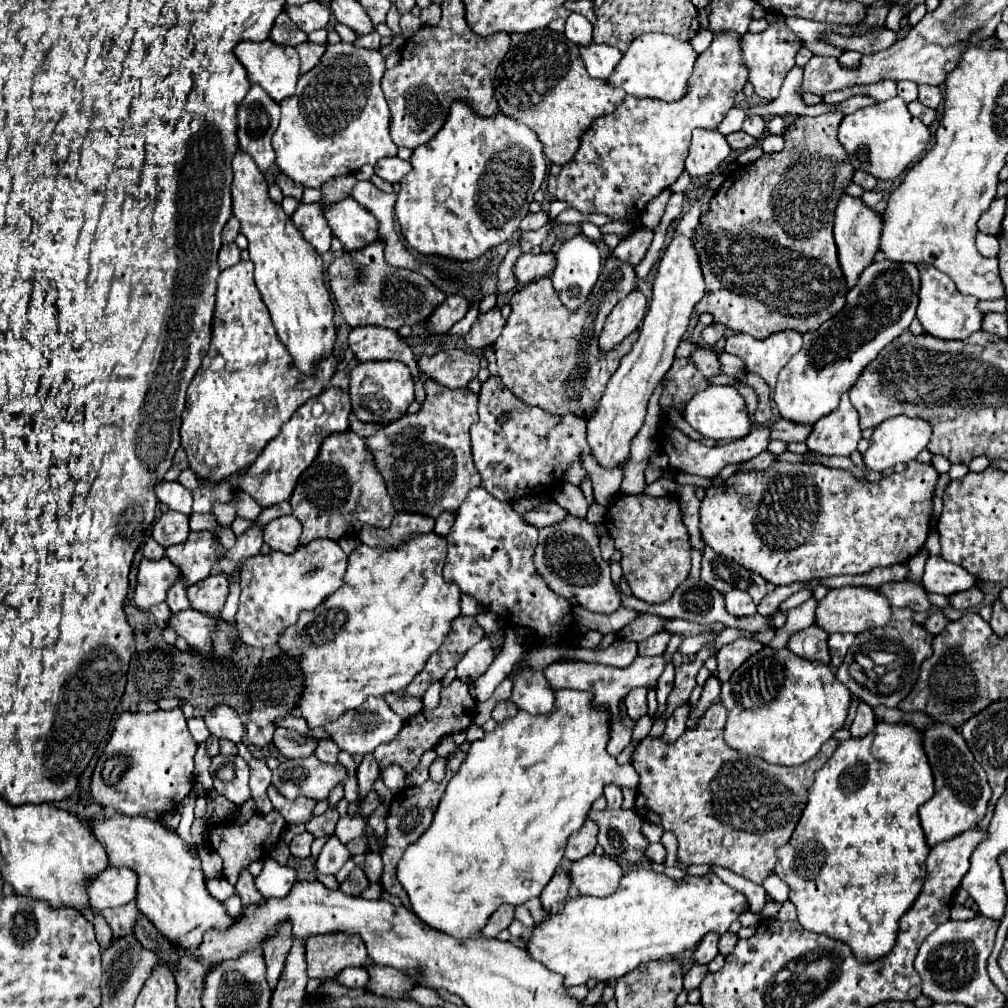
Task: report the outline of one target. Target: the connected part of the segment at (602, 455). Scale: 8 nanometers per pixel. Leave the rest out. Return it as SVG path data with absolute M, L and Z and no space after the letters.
M672 241L658 265L658 275L654 281L654 297L650 309L644 317L640 337L632 345L630 353L622 357L620 367L610 377L602 399L588 419L588 443L592 447L592 457L600 467L614 469L626 461L630 453L630 441L640 431L648 399L670 369L678 343L682 341L694 305L704 297L704 277L700 269L700 257L690 241Z

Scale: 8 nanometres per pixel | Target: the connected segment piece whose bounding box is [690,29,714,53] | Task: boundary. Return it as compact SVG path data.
M700 29L690 43L694 45L694 49L696 49L698 53L702 53L702 51L712 43L712 37L714 37L714 35L712 35L708 29Z

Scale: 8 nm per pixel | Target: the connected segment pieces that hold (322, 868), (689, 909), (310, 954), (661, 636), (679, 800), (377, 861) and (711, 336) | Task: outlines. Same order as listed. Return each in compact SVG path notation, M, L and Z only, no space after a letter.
M330 837L316 859L316 871L326 875L336 875L348 859L350 859L350 851L346 849L346 845L340 843L338 837Z
M634 869L624 875L620 887L610 897L576 897L568 899L562 907L562 913L548 913L542 923L536 925L532 939L528 943L528 951L534 959L544 963L550 971L566 977L566 985L582 985L588 979L610 981L618 979L640 963L648 963L654 959L674 957L696 947L706 933L726 933L730 923L736 921L744 911L748 911L748 899L720 881L714 873L704 877L686 875L680 881L666 877L664 873L654 873L652 869Z
M316 935L306 939L308 977L336 979L342 969L362 967L366 961L366 947L358 935Z
M660 631L658 635L652 635L644 641L638 643L638 655L640 657L654 657L654 655L662 655L666 645L670 641L670 633L668 631Z
M712 703L708 713L700 719L698 727L686 731L676 743L666 745L662 739L642 739L634 753L634 767L640 775L636 811L644 821L660 825L664 831L672 831L678 839L678 861L680 867L688 865L720 865L750 879L752 883L762 883L774 873L776 849L786 845L802 811L806 807L808 787L814 783L814 773L832 757L838 741L828 739L818 755L798 767L780 767L758 757L742 755L724 743L724 723L726 709L722 703Z
M368 853L368 855L358 855L358 857L352 857L356 865L362 867L362 871L366 871L366 877L368 881L372 883L378 883L380 881L380 875L382 875L382 859L380 859L380 853Z
M712 323L712 325L704 327L704 331L702 331L702 341L704 341L706 345L714 347L716 341L724 337L724 333L726 333L726 327L724 327L724 325L720 325L720 323Z

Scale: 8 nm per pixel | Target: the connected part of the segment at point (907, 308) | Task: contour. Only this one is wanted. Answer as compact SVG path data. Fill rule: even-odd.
M886 259L866 267L858 285L846 295L846 307L816 331L804 333L802 349L780 371L774 389L778 413L794 423L812 425L834 411L840 397L854 387L866 365L910 327L916 317L918 287L920 273L914 263L894 263Z

